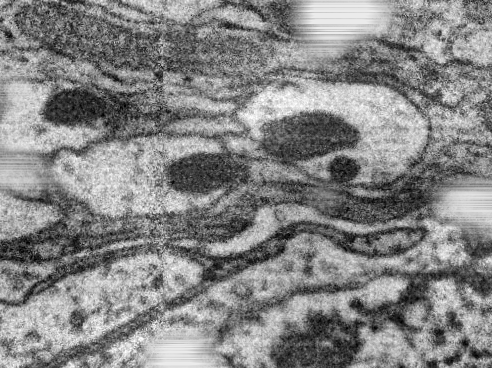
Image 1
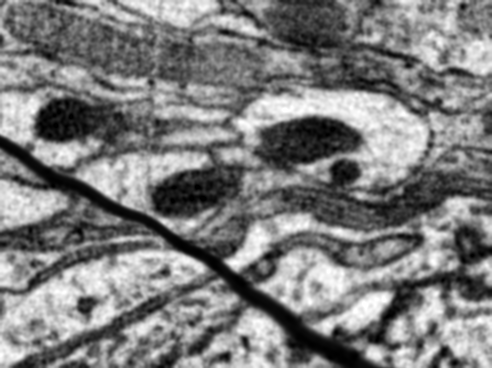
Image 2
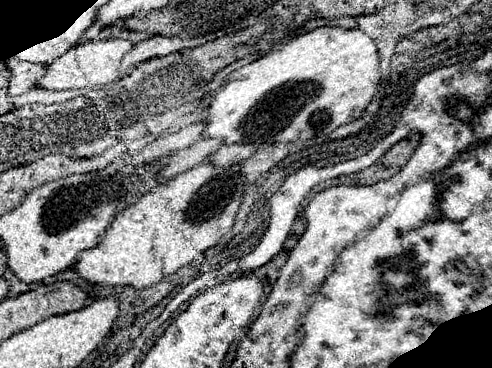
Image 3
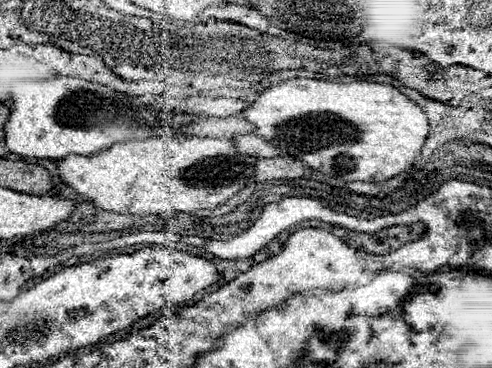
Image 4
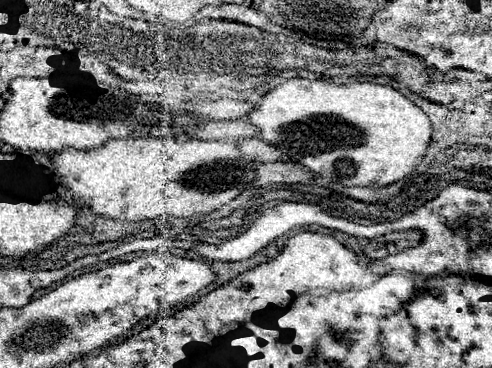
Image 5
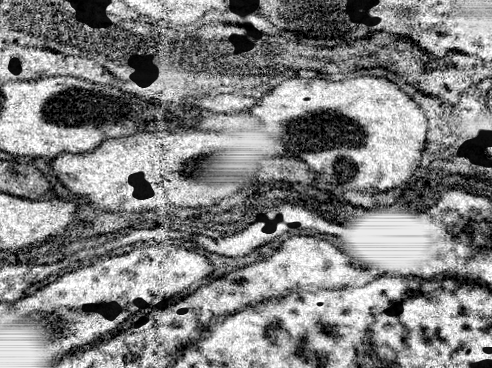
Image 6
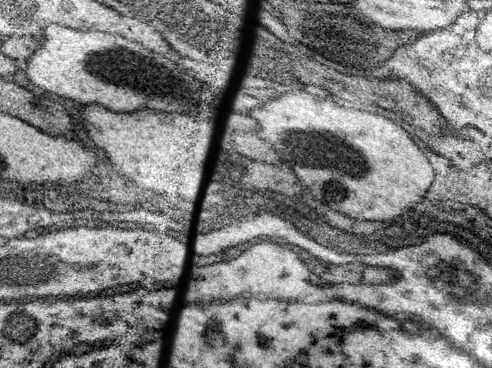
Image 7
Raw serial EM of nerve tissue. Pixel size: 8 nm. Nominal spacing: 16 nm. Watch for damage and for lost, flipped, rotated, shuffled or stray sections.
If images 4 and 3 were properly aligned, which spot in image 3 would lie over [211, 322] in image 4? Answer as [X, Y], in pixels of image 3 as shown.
[282, 323]

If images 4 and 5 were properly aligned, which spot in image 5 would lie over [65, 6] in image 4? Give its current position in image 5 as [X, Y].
[69, 10]

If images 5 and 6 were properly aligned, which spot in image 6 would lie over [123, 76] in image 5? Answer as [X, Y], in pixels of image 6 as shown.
[120, 77]

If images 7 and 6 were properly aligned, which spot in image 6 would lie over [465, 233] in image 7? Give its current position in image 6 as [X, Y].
[473, 181]

